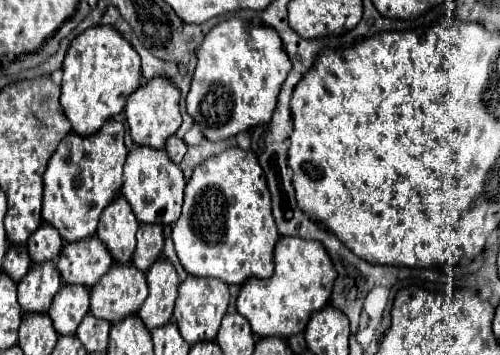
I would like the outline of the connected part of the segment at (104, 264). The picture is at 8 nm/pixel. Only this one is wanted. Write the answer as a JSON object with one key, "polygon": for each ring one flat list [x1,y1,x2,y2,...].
{"polygon":[[86,237,74,243,64,243,56,267,64,283,92,287,112,265,106,245,96,237]]}

